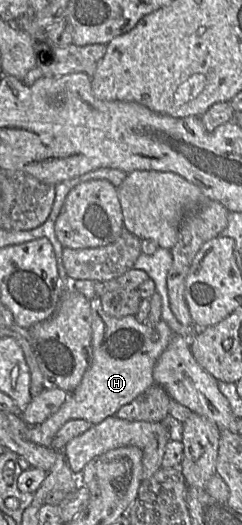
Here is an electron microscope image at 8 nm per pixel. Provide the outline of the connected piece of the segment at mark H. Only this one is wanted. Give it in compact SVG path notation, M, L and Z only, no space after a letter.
M97 296L90 300L92 319L91 362L80 383L61 407L44 422L28 426L26 437L38 445L51 447L57 431L69 420L84 419L99 424L154 385L153 368L174 333L163 320L151 325L138 322L135 315L115 318L101 308Z

